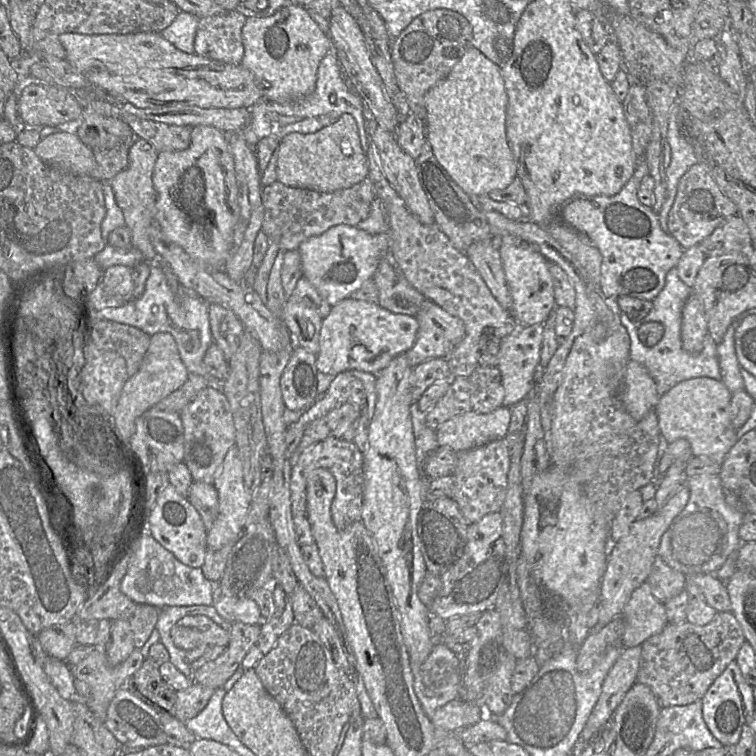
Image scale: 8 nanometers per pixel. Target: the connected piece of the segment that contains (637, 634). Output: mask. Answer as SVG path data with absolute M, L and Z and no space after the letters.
M647 582L632 592L621 618L624 621L624 648L641 646L648 638L661 632L668 623L664 604L653 596Z

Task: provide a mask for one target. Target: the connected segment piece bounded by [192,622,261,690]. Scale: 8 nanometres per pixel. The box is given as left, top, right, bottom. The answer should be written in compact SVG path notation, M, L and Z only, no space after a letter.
M241 622L230 623L230 641L225 651L215 660L195 670L192 677L197 683L214 690L222 688L236 672L249 650L257 642L261 627Z

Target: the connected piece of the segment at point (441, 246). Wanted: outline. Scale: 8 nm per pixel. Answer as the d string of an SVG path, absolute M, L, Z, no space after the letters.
M365 105L363 114L369 138L368 177L387 214L391 253L414 288L426 299L433 301L448 314L463 322L464 337L445 359L449 365L451 378L467 378L478 365L479 352L487 329L491 328L497 337L503 339L513 331L518 322L512 312L503 308L496 300L467 254L457 250L436 224L423 224L408 210L404 200L385 177L377 148L370 141L370 135L379 124Z

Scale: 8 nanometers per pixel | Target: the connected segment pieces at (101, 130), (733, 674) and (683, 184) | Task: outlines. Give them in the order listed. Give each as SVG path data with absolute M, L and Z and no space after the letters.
M92 107L84 108L81 121L82 125L76 135L92 150L96 161L91 176L103 181L110 181L128 166L129 150L139 138L126 121L103 116L94 111Z
M735 660L710 685L701 703L703 719L712 735L724 747L734 747L739 742L743 726L751 724L754 710L752 686L743 677Z
M698 163L681 178L676 198L669 212L667 232L684 248L698 246L729 217L738 214L738 208L719 188L710 169Z

